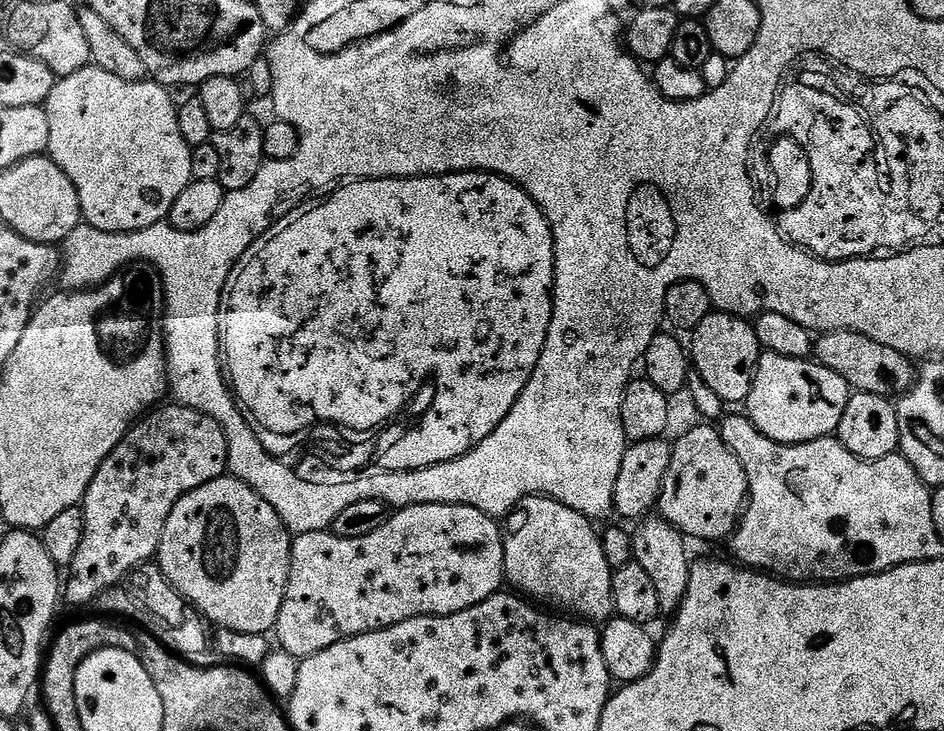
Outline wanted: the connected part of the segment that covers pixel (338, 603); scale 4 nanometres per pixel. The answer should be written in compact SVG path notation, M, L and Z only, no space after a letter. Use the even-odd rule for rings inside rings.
M423 504L422 506L402 508L393 511L385 524L378 530L374 530L374 534L366 534L366 538L342 538L334 535L330 530L301 532L292 542L290 582L286 586L286 598L282 602L282 610L278 614L274 636L280 639L279 647L283 651L289 652L292 656L297 658L313 656L343 640L349 640L367 632L381 632L383 628L401 624L410 618L418 618L419 616L449 616L450 614L458 614L462 610L470 610L470 606L478 606L501 591L505 580L504 537L501 525L482 510L474 510L474 506Z

